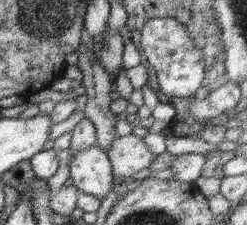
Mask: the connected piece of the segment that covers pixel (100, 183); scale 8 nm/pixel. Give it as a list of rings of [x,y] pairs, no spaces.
[[[91,146],[74,152],[69,166],[73,185],[81,193],[91,194],[102,201],[107,193],[117,188],[118,179],[113,175],[108,152],[100,147]]]

